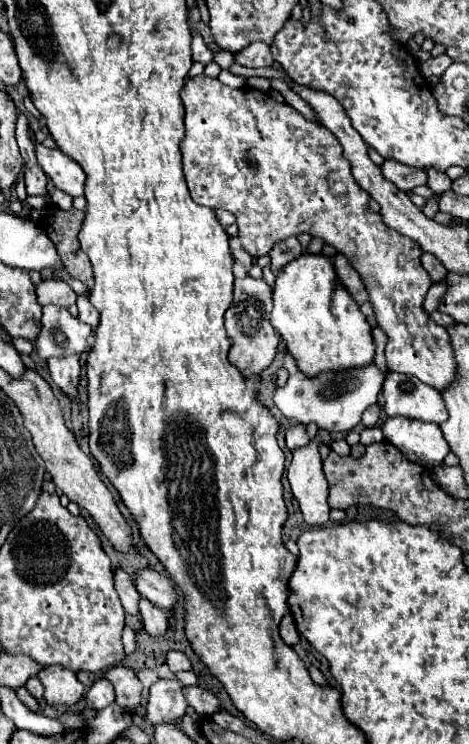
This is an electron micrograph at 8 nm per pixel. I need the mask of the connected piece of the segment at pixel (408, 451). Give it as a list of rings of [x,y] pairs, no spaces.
[[[388,418],[382,424],[382,432],[390,444],[408,456],[408,460],[424,464],[428,470],[442,464],[450,452],[450,446],[438,424],[408,418]]]

